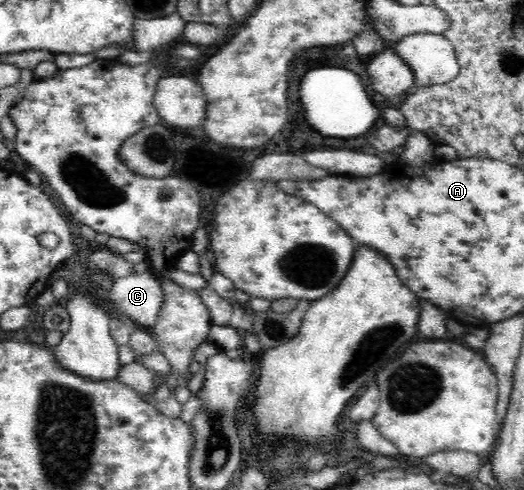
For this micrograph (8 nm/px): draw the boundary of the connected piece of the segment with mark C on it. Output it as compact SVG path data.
M150 270L116 278L107 294L107 303L147 329L155 326L163 302L165 293Z

